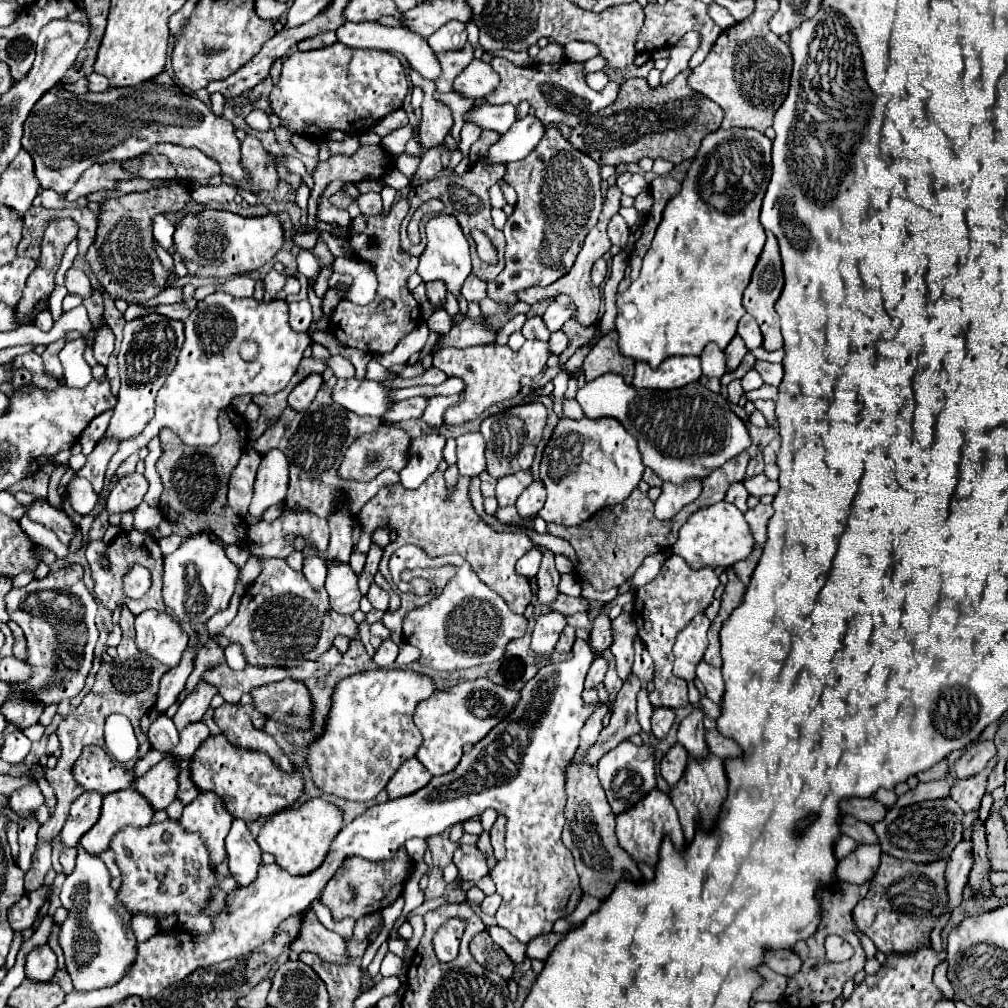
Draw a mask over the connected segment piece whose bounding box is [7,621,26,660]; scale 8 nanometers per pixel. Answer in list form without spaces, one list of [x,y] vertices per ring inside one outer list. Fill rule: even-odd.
[[[9,621],[7,624],[16,639],[16,644],[14,644],[14,656],[16,656],[18,660],[26,660],[26,638],[24,638],[22,629],[13,621]]]

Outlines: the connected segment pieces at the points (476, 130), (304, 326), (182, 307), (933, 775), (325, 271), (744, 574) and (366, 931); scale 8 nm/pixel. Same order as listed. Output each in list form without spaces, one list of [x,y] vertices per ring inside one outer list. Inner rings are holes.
[[[471,123],[464,124],[460,135],[460,143],[458,145],[458,148],[462,152],[464,158],[469,157],[470,146],[478,140],[481,132],[482,130],[479,127]]]
[[[292,302],[290,304],[290,326],[294,332],[306,332],[312,322],[310,302]]]
[[[192,298],[192,300],[188,300],[188,302],[168,304],[168,306],[160,304],[160,306],[152,308],[152,310],[148,310],[148,312],[160,312],[160,314],[172,318],[172,320],[186,320],[194,308],[196,308],[196,298]]]
[[[942,760],[942,762],[938,762],[936,766],[932,766],[930,770],[926,770],[926,772],[920,772],[920,774],[918,774],[918,778],[920,778],[920,782],[930,782],[930,780],[946,778],[948,774],[950,774],[950,768],[946,766],[946,760]]]
[[[332,265],[322,268],[316,280],[316,284],[314,284],[314,292],[316,292],[316,296],[318,296],[320,300],[324,300],[324,294],[328,292],[328,279],[332,272]]]
[[[756,546],[754,552],[752,552],[748,558],[744,558],[744,560],[740,560],[740,562],[736,562],[736,564],[732,566],[734,572],[736,572],[736,576],[742,580],[744,586],[750,582],[750,576],[752,576],[752,572],[754,572],[754,568],[756,568],[760,556],[762,556],[762,548]]]
[[[374,912],[374,914],[366,914],[362,918],[356,920],[356,926],[354,926],[354,938],[356,942],[364,942],[368,940],[368,936],[378,930],[382,926],[382,912]]]

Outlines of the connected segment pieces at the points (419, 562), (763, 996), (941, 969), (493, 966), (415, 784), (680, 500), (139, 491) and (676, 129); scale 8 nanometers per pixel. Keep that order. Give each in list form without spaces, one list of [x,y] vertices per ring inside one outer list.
[[[408,544],[398,548],[389,560],[389,570],[397,588],[406,583],[400,578],[403,570],[430,568],[454,564],[456,576],[446,584],[444,592],[430,600],[426,606],[414,608],[404,616],[404,640],[416,648],[420,648],[420,664],[436,668],[436,670],[464,670],[478,664],[490,664],[504,654],[504,648],[510,640],[522,638],[528,628],[528,620],[524,614],[514,614],[508,604],[496,596],[472,570],[472,566],[460,554],[446,554],[438,558],[430,558],[420,546]]]
[[[768,966],[758,968],[758,972],[764,976],[764,984],[754,992],[756,1002],[778,1002],[784,996],[784,990],[788,986],[788,978],[772,972]]]
[[[944,960],[936,970],[934,970],[934,984],[940,992],[944,992],[946,998],[952,998],[954,996],[954,990],[952,990],[952,984],[948,982],[948,962]]]
[[[480,932],[472,938],[470,952],[478,964],[482,964],[484,968],[492,972],[498,972],[500,976],[504,976],[504,980],[512,976],[514,962],[508,958],[508,954],[504,954],[504,950],[486,932]]]
[[[408,758],[398,772],[392,776],[392,780],[386,786],[388,798],[400,798],[400,796],[408,796],[416,790],[420,790],[424,784],[428,784],[432,778],[432,774],[420,764],[418,758]]]
[[[690,480],[682,486],[672,486],[664,482],[662,494],[654,502],[654,516],[658,520],[672,520],[686,504],[694,502],[700,496],[700,480]]]
[[[134,472],[134,474],[122,476],[114,484],[114,488],[108,496],[108,502],[106,502],[108,512],[114,514],[114,512],[126,512],[126,510],[136,508],[142,502],[146,490],[148,490],[148,480],[144,474]]]
[[[692,70],[680,72],[672,82],[648,88],[644,78],[628,78],[620,84],[614,104],[582,120],[568,140],[574,148],[592,156],[600,166],[604,164],[630,164],[640,158],[664,158],[680,164],[696,154],[704,134],[714,132],[722,124],[722,108],[688,86]]]

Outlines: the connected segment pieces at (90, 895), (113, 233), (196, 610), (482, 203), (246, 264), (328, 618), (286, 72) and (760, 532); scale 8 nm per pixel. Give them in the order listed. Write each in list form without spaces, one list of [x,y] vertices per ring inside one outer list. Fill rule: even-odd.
[[[80,846],[76,848],[76,866],[66,876],[60,894],[62,906],[70,910],[68,920],[60,926],[60,946],[64,950],[74,990],[92,992],[112,986],[120,980],[120,976],[124,976],[124,970],[128,970],[136,958],[136,938],[130,930],[132,916],[124,912],[124,904],[116,900],[116,890],[110,888],[110,874],[106,866],[98,856],[88,854]]]
[[[170,182],[164,188],[152,188],[146,192],[130,192],[120,198],[108,198],[98,214],[98,232],[92,246],[86,252],[86,262],[92,274],[104,286],[114,300],[126,300],[128,304],[144,304],[156,298],[168,280],[168,272],[162,268],[152,248],[152,218],[156,214],[178,214],[184,210],[190,198],[190,190],[182,184]]]
[[[210,530],[190,534],[176,552],[164,556],[162,596],[180,622],[208,622],[216,612],[226,610],[238,580],[238,566],[226,556],[226,544]]]
[[[478,160],[478,162],[476,162],[466,174],[462,174],[462,176],[442,174],[442,176],[438,176],[438,178],[434,178],[434,180],[428,180],[428,182],[424,182],[424,184],[412,186],[410,192],[408,192],[408,196],[406,196],[408,202],[410,202],[410,212],[408,212],[408,216],[404,218],[402,228],[400,228],[402,250],[408,252],[408,254],[414,254],[414,256],[420,256],[420,254],[422,254],[424,242],[420,242],[420,244],[414,246],[414,244],[408,240],[406,226],[408,226],[410,218],[412,218],[412,214],[414,214],[414,210],[416,210],[422,202],[426,202],[426,200],[430,200],[430,198],[438,198],[438,200],[444,204],[444,212],[446,212],[446,214],[458,216],[458,222],[460,222],[462,230],[464,230],[464,232],[468,230],[468,238],[470,238],[470,232],[472,232],[472,230],[482,230],[490,240],[494,240],[494,248],[498,250],[498,264],[486,264],[484,260],[478,258],[476,252],[472,252],[472,272],[474,272],[478,278],[486,280],[486,282],[488,282],[488,280],[494,280],[494,276],[500,274],[500,270],[504,268],[504,234],[492,226],[488,188],[490,188],[492,184],[496,184],[496,182],[504,176],[504,170],[506,170],[504,164],[490,164],[490,166],[488,166],[488,164],[484,164],[484,162]]]
[[[188,210],[176,220],[174,252],[178,252],[188,268],[188,276],[204,278],[232,278],[248,274],[264,266],[286,242],[284,226],[274,214],[266,216],[240,216],[226,210]]]
[[[258,558],[262,570],[256,582],[242,596],[238,616],[214,640],[220,646],[240,642],[254,666],[296,666],[302,660],[314,660],[332,646],[338,634],[356,636],[358,624],[352,616],[330,610],[328,594],[314,590],[302,572],[294,572],[284,560]]]
[[[340,42],[320,48],[320,50],[310,50],[310,52],[294,52],[284,60],[282,66],[282,76],[278,86],[274,86],[270,94],[272,110],[288,122],[290,132],[294,134],[306,134],[312,138],[322,138],[330,130],[342,130],[346,134],[364,134],[374,126],[378,120],[388,116],[390,112],[398,110],[404,102],[404,96],[408,92],[408,80],[402,62],[390,54],[390,52],[380,52],[380,50],[358,50],[358,48],[348,48]]]
[[[758,504],[756,508],[750,508],[750,510],[746,512],[746,522],[750,524],[752,534],[754,534],[754,540],[756,540],[756,544],[760,544],[760,546],[766,542],[766,524],[768,524],[772,512],[774,512],[774,510],[772,510],[770,504]]]

